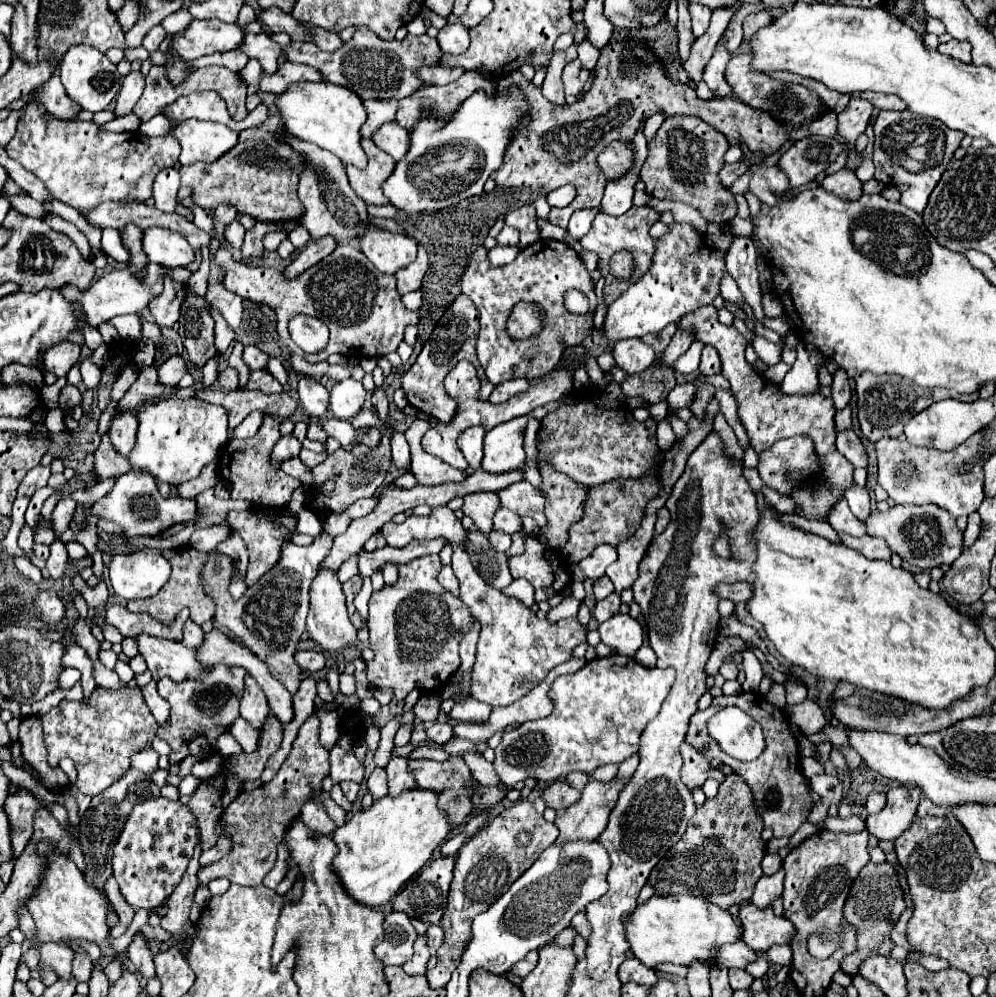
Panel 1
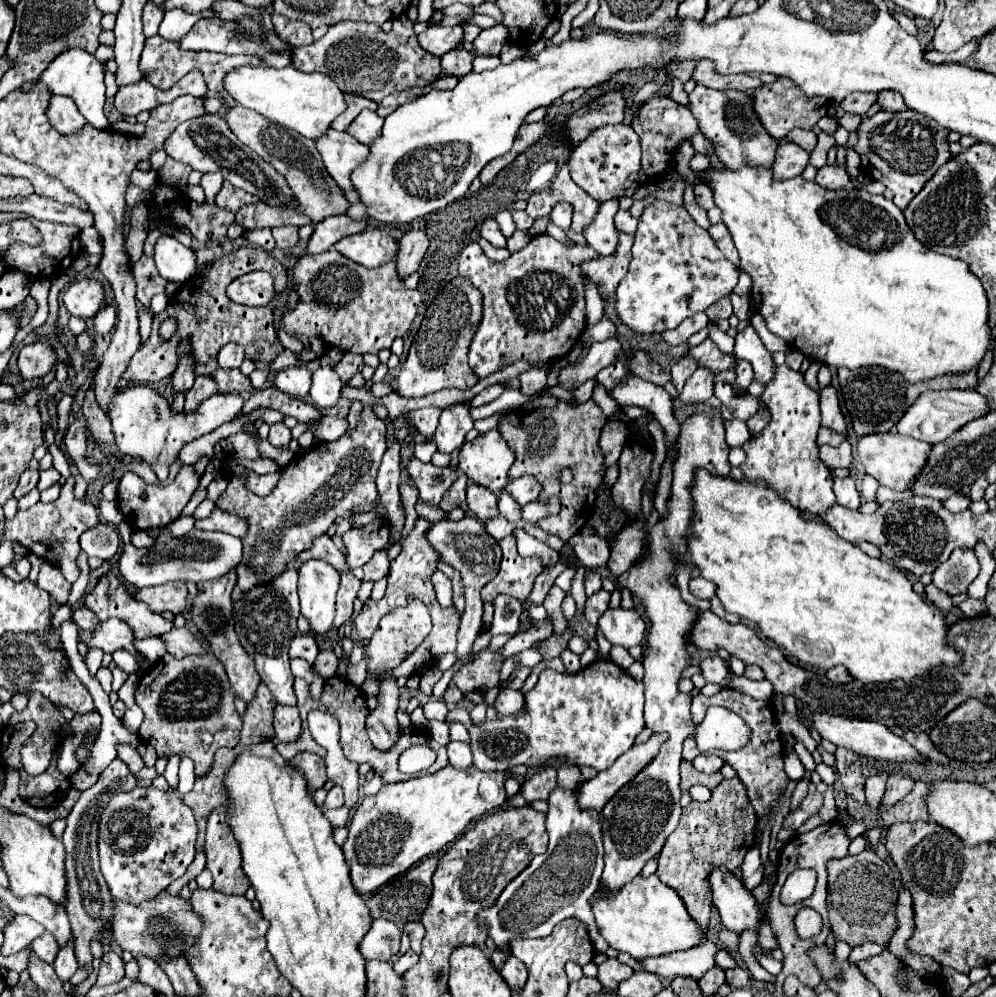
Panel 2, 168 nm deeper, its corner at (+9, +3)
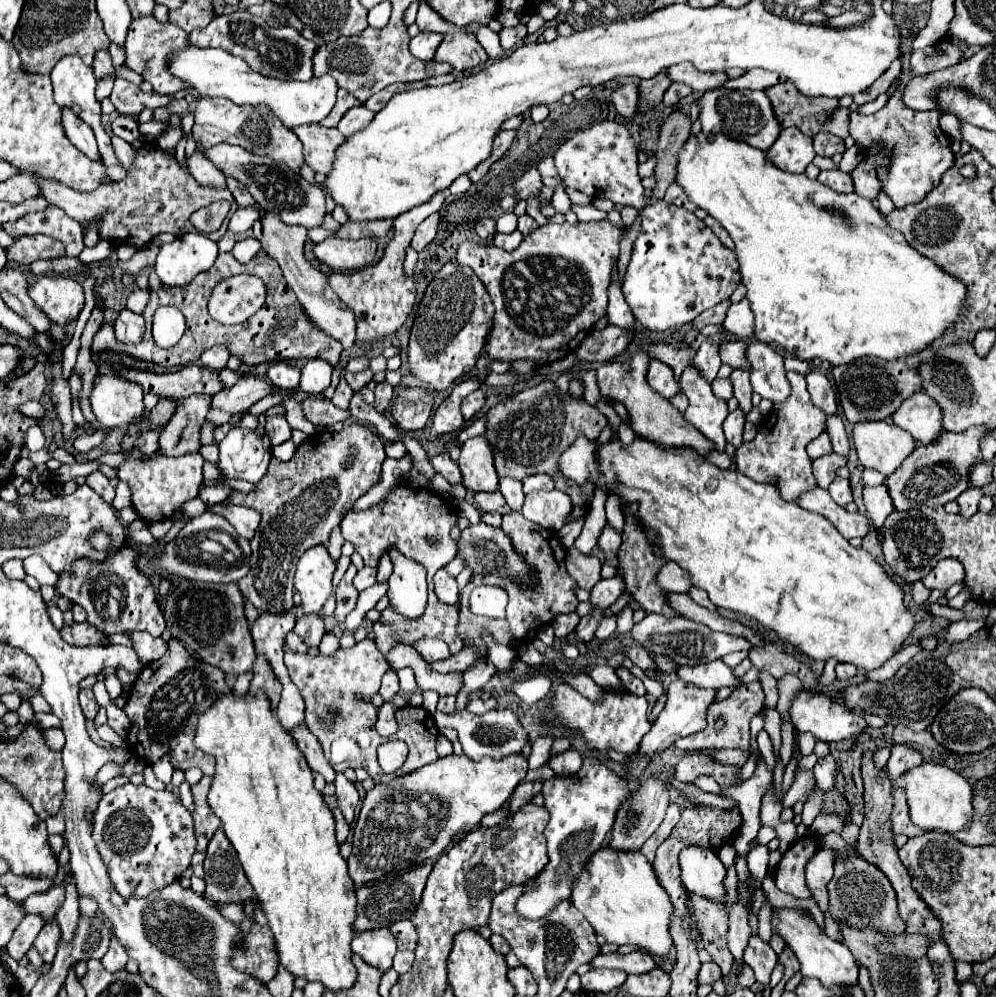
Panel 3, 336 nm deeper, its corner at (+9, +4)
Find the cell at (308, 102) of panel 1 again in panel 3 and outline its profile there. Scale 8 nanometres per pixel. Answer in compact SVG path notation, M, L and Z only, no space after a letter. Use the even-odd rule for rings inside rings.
M192 45L186 51L172 55L170 71L176 77L188 81L204 97L226 97L236 105L268 105L270 111L280 117L288 129L306 123L320 123L332 111L338 91L338 85L330 75L312 77L310 81L280 81L252 71L244 59L230 55L228 51L198 49Z

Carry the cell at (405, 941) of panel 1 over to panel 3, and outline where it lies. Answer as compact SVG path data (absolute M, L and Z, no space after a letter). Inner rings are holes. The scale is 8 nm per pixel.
M390 929L362 931L352 939L352 951L372 967L386 971L392 967L392 957L396 955L396 935Z

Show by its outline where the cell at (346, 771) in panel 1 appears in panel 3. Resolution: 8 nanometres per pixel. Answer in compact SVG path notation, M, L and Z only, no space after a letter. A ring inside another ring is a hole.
M336 773L336 797L338 797L338 807L344 813L344 817L348 819L348 823L352 823L354 815L356 815L356 805L358 805L358 791L354 787L352 781L348 781L342 773Z

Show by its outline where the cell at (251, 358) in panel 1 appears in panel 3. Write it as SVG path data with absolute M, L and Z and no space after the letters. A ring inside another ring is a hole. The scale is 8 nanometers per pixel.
M216 345L216 347L210 347L208 351L202 353L200 363L202 363L204 367L214 369L214 371L222 371L222 369L226 367L228 359L230 359L230 351L228 351L224 345Z

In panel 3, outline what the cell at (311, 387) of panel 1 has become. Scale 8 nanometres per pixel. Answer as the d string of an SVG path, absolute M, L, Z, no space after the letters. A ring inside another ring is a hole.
M284 361L272 363L266 375L274 383L274 387L280 391L292 391L292 389L298 389L300 385L300 367Z

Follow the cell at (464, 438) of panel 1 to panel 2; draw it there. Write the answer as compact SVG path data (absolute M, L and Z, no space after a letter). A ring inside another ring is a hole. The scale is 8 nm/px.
M454 404L446 410L442 410L438 428L434 432L434 442L438 446L438 452L452 454L456 448L464 444L466 432L470 432L474 426L474 420L470 418L468 404Z

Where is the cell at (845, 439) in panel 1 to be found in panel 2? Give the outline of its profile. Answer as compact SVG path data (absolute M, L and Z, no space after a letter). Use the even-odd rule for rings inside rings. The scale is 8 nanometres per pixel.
M844 440L838 448L820 446L818 456L820 456L820 460L826 464L826 468L830 472L836 470L836 468L850 468L850 464L852 464L852 450L850 450L848 440Z

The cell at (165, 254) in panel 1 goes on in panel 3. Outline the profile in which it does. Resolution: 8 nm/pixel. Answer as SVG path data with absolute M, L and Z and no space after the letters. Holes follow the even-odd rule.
M202 233L176 237L174 243L162 245L154 263L164 285L176 287L190 283L200 271L206 271L216 261L218 247Z

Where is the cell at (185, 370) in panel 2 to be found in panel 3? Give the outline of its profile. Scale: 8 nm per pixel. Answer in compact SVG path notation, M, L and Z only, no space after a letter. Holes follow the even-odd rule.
M160 399L158 405L152 409L152 413L148 415L148 421L152 423L152 427L166 425L168 419L174 415L176 407L178 407L178 401L172 401L172 399Z

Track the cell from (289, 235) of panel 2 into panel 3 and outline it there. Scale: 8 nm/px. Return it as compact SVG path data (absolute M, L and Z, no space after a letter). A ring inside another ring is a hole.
M274 213L264 215L264 219L262 219L262 247L282 267L282 273L284 273L288 287L292 287L292 291L298 297L298 303L304 307L304 315L308 315L308 321L314 327L320 327L320 331L324 331L326 335L340 341L344 349L350 349L350 347L354 347L354 335L356 335L354 313L348 307L344 307L340 303L340 299L336 297L336 293L328 287L328 283L324 279L326 275L322 271L318 271L316 267L312 267L304 259L304 243L306 243L304 227L286 225Z

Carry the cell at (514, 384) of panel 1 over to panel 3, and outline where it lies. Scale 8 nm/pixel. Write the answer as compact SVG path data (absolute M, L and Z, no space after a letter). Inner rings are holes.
M476 389L474 393L470 393L464 401L462 401L462 415L468 421L470 417L474 417L486 403L486 393L482 389Z

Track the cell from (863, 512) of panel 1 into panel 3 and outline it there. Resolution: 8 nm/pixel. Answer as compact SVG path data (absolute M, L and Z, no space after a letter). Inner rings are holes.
M836 477L830 487L828 487L832 499L838 503L838 505L846 505L852 501L852 489L850 489L850 481L848 479L840 479Z

